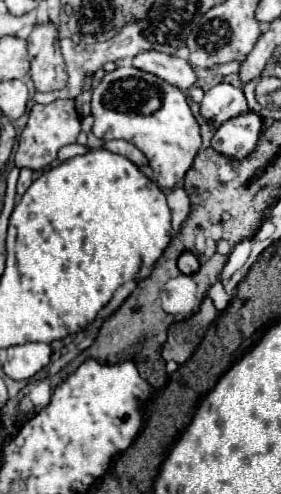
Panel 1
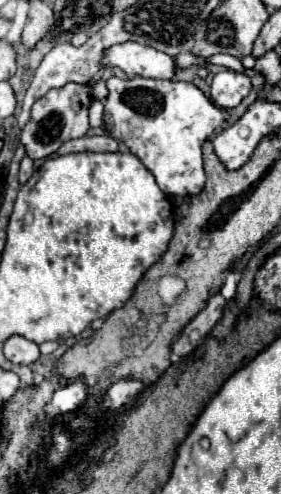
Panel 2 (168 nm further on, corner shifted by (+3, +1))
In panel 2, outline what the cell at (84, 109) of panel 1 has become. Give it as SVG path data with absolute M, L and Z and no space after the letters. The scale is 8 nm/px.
M106 67L104 69L104 73L102 73L102 77L100 79L96 79L90 87L92 87L92 99L106 99L106 95L108 95L108 89L106 89L106 81L108 81L108 77L112 77L112 69L110 67Z

